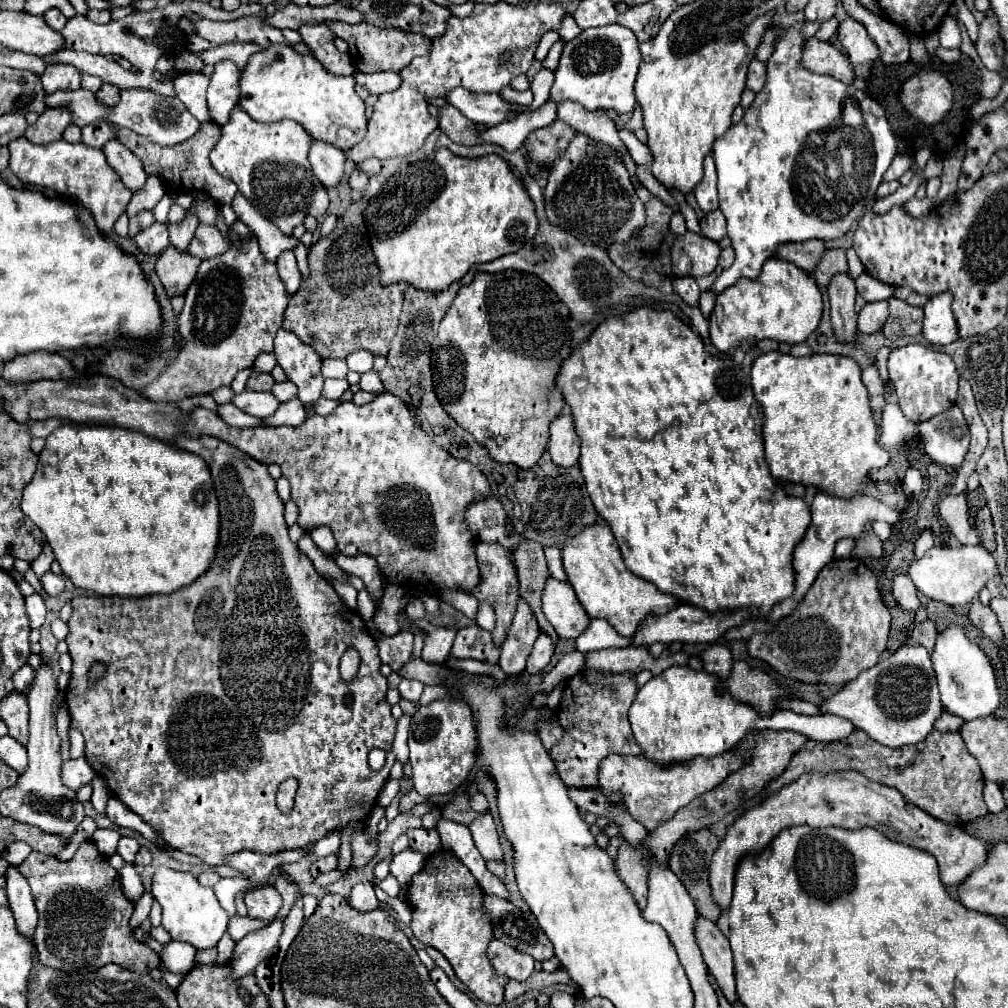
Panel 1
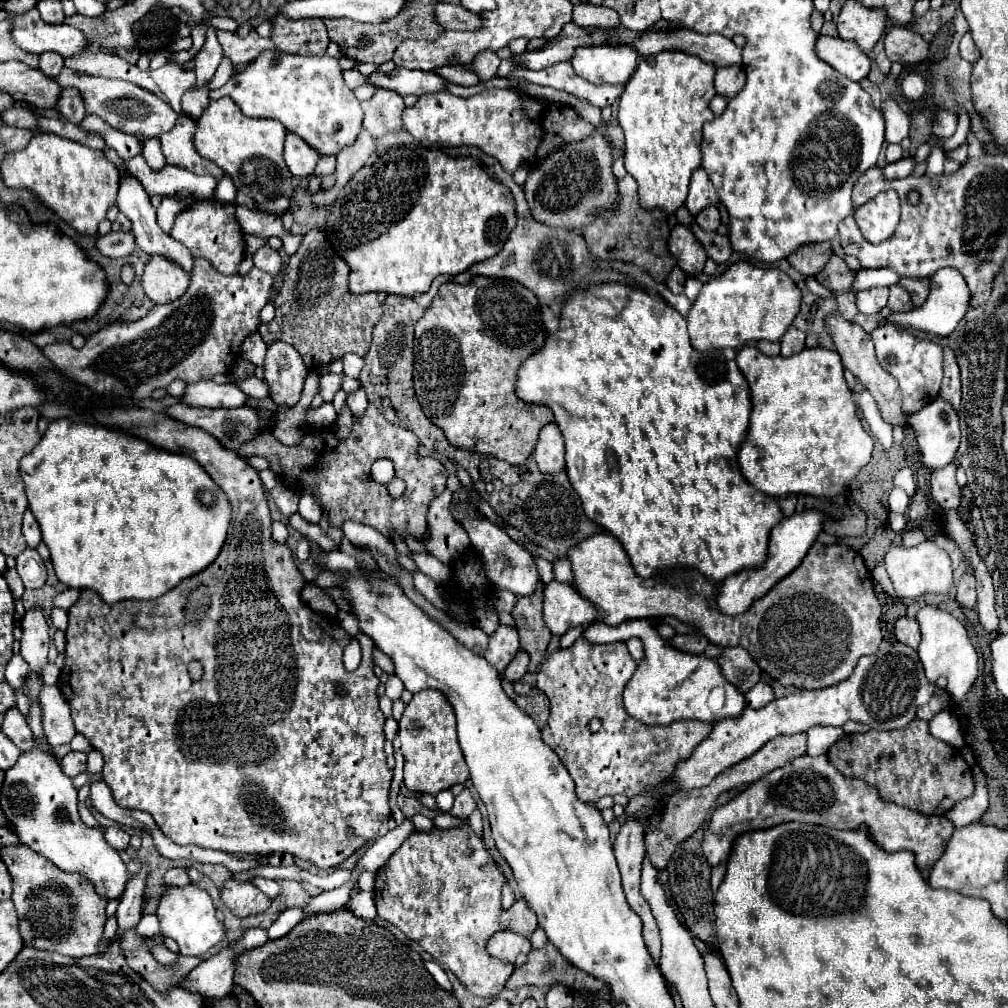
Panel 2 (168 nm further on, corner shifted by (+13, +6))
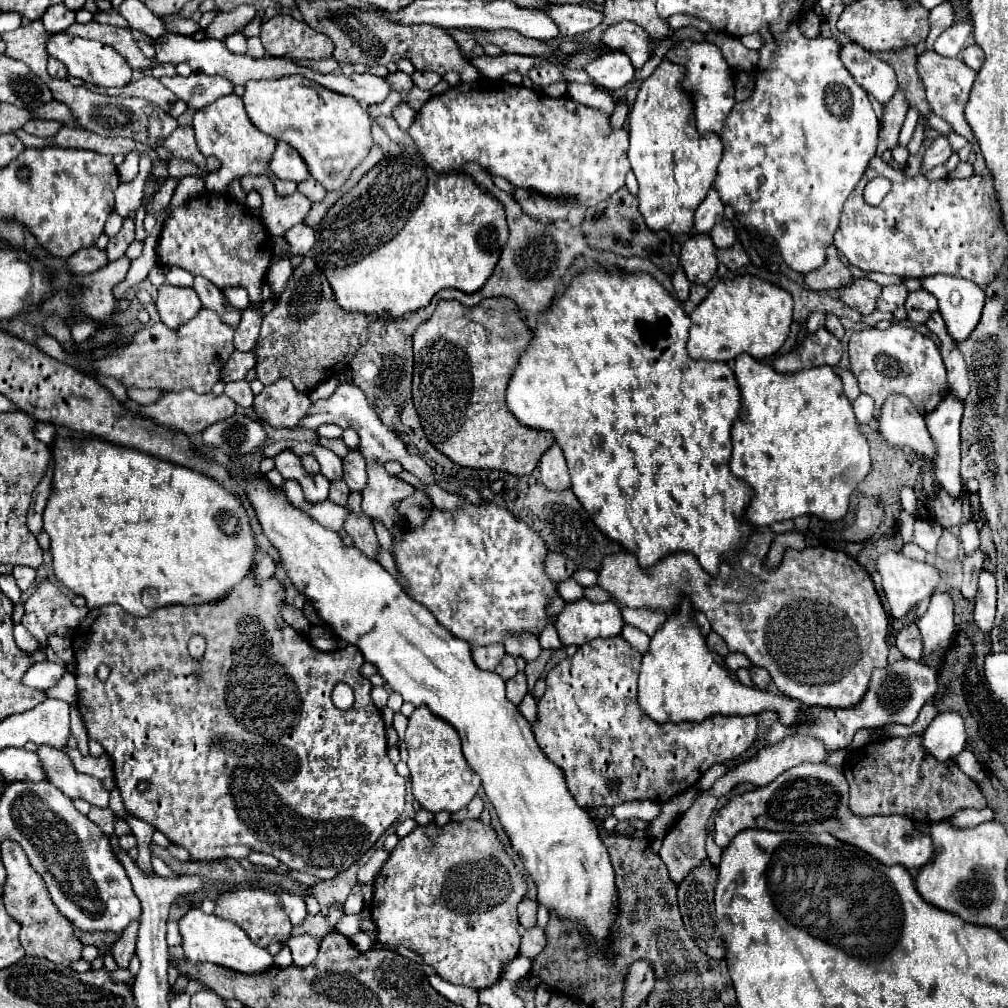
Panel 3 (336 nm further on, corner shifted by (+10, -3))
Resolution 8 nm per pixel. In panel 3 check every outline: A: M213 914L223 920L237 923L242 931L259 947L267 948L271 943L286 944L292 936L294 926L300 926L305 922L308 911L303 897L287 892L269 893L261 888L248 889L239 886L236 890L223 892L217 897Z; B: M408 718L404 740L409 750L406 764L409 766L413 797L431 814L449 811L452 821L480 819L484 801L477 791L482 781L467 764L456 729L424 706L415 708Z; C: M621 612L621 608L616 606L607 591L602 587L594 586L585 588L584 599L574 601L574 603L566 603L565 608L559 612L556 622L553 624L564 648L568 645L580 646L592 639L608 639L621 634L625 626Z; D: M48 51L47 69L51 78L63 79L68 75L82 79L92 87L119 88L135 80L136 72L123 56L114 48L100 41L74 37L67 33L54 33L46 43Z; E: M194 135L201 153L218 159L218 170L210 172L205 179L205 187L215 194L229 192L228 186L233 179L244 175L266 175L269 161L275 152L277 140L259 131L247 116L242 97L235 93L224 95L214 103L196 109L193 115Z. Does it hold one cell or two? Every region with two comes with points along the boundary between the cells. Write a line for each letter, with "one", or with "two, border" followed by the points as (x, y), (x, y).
A: two, border (278, 894), (277, 896), (283, 910), (294, 925)
B: two, border (477, 795), (465, 806), (451, 814)
C: two, border (584, 599), (586, 598), (593, 602), (611, 600)
D: two, border (49, 57), (55, 56), (58, 58), (66, 67), (68, 74)
E: one

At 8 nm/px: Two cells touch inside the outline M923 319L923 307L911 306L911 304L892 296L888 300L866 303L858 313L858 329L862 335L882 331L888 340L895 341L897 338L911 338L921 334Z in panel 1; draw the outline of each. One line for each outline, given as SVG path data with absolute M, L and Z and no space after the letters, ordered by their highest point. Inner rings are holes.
M895 296L889 298L888 303L889 316L882 328L882 332L888 340L916 337L922 333L923 307L911 306Z
M888 300L866 303L858 313L858 329L862 335L882 331L889 316Z

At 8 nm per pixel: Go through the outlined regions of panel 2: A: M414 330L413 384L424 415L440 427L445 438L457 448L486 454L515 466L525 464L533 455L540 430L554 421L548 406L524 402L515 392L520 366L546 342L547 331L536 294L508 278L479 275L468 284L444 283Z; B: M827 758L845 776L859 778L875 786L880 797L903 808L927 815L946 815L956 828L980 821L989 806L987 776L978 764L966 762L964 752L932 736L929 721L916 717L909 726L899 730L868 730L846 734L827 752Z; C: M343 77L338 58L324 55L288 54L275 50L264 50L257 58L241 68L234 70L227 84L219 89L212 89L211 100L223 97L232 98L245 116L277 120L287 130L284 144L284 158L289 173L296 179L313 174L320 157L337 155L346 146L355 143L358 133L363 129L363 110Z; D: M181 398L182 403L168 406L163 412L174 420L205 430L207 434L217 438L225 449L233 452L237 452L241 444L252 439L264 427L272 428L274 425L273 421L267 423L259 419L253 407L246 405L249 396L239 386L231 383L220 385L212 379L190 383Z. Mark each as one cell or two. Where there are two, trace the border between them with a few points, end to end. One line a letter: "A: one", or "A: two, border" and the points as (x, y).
A: one
B: two, border (971, 765), (973, 791), (944, 814)
C: two, border (287, 132), (292, 131), (301, 137), (321, 156)
D: two, border (182, 403), (225, 408), (245, 405)

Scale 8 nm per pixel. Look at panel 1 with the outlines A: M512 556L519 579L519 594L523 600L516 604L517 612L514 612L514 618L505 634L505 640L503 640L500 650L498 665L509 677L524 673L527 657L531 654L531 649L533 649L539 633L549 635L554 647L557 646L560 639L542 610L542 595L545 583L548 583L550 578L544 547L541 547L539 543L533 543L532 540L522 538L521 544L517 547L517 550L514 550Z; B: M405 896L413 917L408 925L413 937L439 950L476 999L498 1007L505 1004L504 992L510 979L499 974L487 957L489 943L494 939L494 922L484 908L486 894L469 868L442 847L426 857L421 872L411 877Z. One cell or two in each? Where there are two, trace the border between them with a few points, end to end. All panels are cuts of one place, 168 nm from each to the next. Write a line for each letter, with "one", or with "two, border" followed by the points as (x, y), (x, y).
A: two, border (522, 600), (530, 608), (540, 632)
B: one

